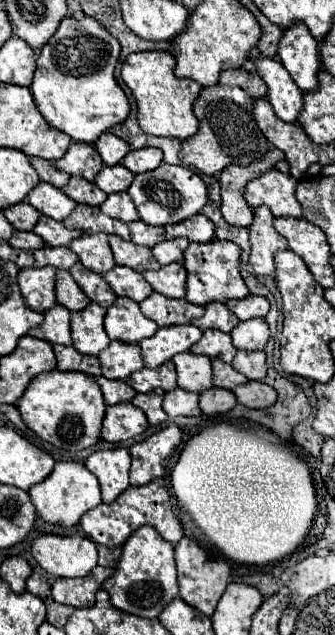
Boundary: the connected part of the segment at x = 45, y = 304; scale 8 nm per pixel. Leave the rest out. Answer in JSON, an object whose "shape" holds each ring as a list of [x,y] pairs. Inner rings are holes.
{"shape":[[[44,266],[44,268],[22,268],[18,272],[18,286],[24,296],[24,302],[38,312],[46,312],[56,304],[54,296],[54,284],[56,284],[56,268]]]}

